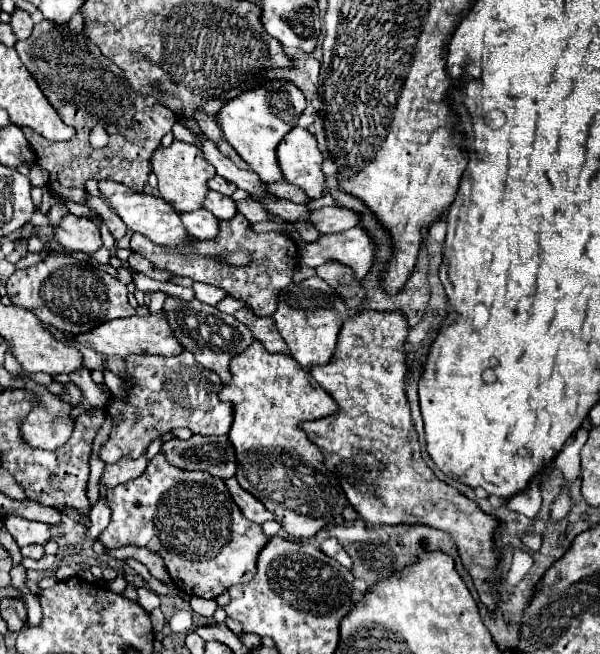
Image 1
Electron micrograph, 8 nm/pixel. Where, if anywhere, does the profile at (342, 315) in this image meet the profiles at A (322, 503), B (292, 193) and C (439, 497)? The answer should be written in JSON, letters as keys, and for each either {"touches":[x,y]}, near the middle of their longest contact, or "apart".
{"A":{"touches":[298,363]},"B":"apart","C":{"touches":[335,345]}}

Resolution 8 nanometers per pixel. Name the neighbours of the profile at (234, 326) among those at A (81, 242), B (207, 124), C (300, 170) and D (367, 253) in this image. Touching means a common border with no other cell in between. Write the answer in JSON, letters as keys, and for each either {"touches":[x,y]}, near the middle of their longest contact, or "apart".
{"A":"apart","B":"apart","C":"apart","D":"apart"}

